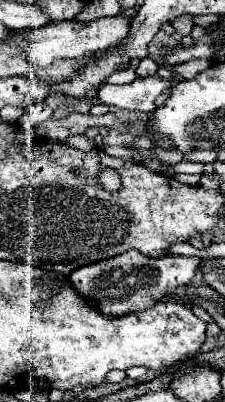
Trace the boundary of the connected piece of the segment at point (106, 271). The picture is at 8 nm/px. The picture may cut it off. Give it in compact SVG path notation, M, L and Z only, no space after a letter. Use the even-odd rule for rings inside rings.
M127 251L113 259L97 261L89 267L79 267L69 275L69 279L77 291L93 305L97 305L105 315L125 315L147 309L169 295L169 291L175 291L179 285L191 283L199 265L201 257L145 257L139 251Z

